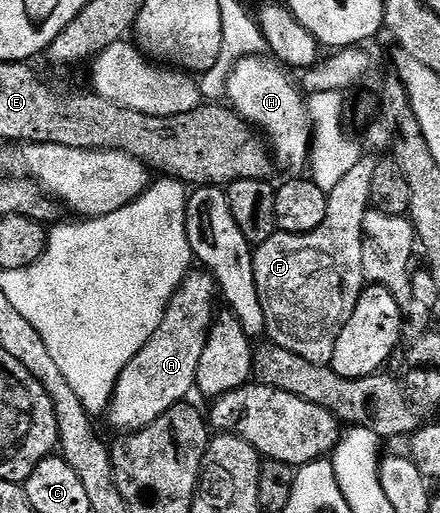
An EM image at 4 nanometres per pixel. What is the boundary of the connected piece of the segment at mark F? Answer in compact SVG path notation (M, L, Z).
M362 161L355 165L353 169L341 181L339 185L335 185L335 189L327 192L325 201L325 215L321 219L321 224L313 231L309 231L305 235L287 235L284 233L274 233L267 241L263 241L253 252L253 273L255 275L255 285L259 295L259 305L263 307L263 317L265 318L265 335L268 342L274 343L276 347L287 349L291 353L295 353L299 357L303 357L303 361L311 361L312 363L320 363L329 365L333 362L333 350L335 349L335 341L337 334L341 331L345 320L349 318L349 312L353 310L353 306L359 301L361 292L366 286L367 280L363 273L363 257L359 250L359 232L361 230L361 216L363 214L363 197L369 194L369 177L370 164Z

